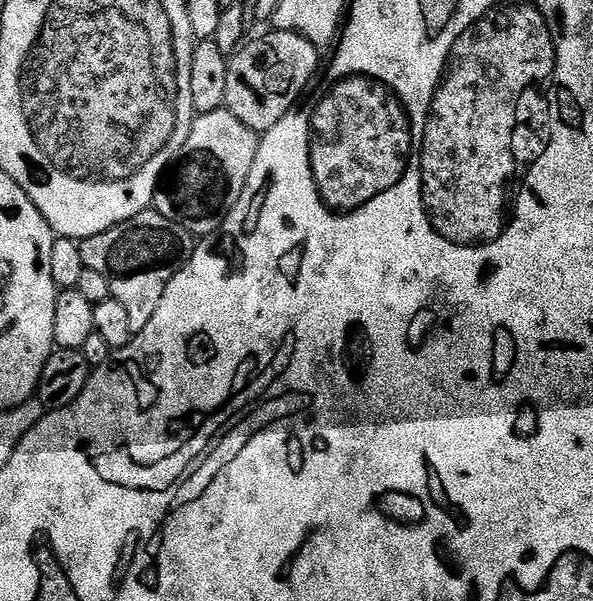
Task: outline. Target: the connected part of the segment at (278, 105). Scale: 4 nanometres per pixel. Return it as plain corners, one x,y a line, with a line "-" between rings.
269,30
269,35
264,35
261,39
245,42
240,50
228,60
228,72
226,73
226,97
224,107
242,125
246,125
252,131
263,133
269,131
286,113
290,113
292,108
300,102
303,94
308,89
309,83
316,78
316,72
320,69
322,62
321,48
314,46
306,37
302,37
293,31

